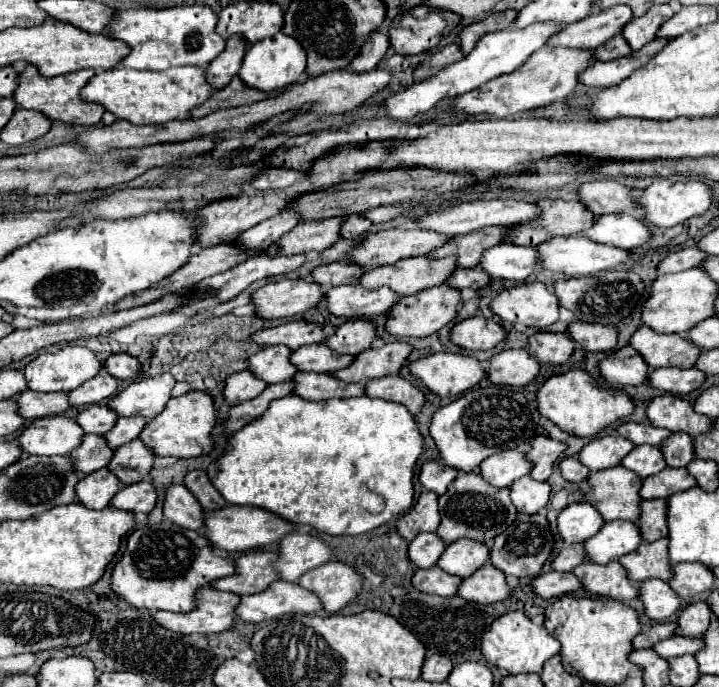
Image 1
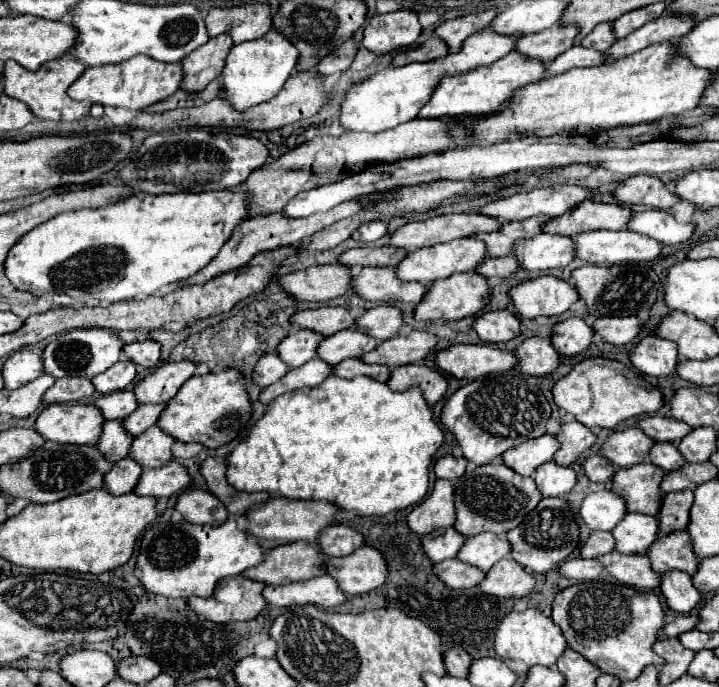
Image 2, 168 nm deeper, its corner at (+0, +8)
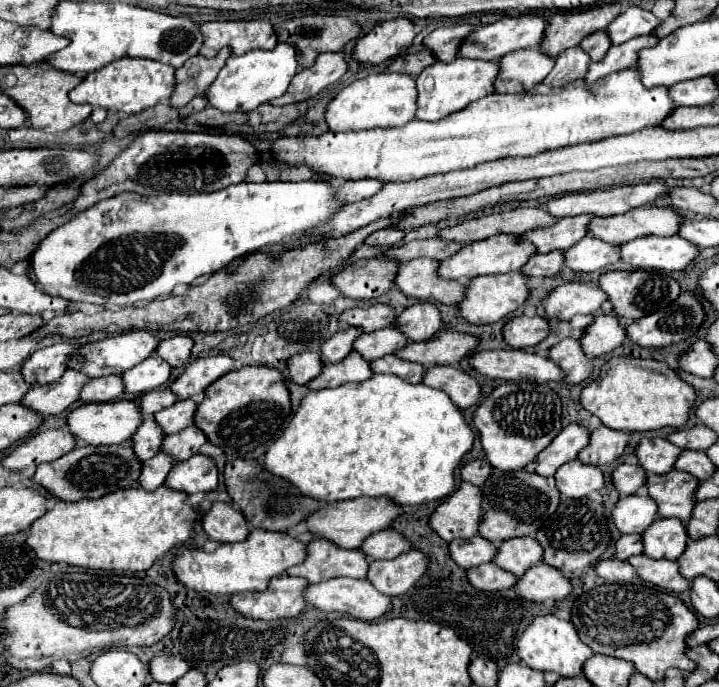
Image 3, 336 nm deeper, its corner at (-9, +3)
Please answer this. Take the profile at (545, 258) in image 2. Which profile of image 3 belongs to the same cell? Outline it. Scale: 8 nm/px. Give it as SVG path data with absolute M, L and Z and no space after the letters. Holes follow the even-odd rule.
M590 233L580 239L570 249L562 251L564 255L564 267L576 271L576 273L590 273L600 271L608 263L616 263L618 259L618 245L608 245Z

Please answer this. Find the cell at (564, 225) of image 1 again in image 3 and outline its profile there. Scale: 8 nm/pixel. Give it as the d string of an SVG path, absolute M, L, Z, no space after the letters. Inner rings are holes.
M638 207L616 217L594 217L588 231L604 243L622 245L642 235L674 235L680 221L672 209Z

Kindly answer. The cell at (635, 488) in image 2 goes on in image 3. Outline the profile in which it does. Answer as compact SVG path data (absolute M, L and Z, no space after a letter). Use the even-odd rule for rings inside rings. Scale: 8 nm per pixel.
M676 469L664 475L648 473L646 477L646 489L658 505L658 517L676 517L680 521L688 521L694 507L696 487L698 479Z

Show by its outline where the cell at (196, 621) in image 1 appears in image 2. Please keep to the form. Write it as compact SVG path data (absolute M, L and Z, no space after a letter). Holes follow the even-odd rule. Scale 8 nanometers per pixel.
M233 576L219 582L217 590L209 598L189 598L189 608L205 614L213 622L229 620L253 620L267 606L263 588L267 584L249 580L245 576Z

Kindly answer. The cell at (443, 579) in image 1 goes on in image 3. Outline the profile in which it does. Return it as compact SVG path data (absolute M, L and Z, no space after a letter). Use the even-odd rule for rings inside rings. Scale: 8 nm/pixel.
M484 563L466 571L468 583L478 591L502 591L510 589L516 583L516 575L502 571L494 563Z

